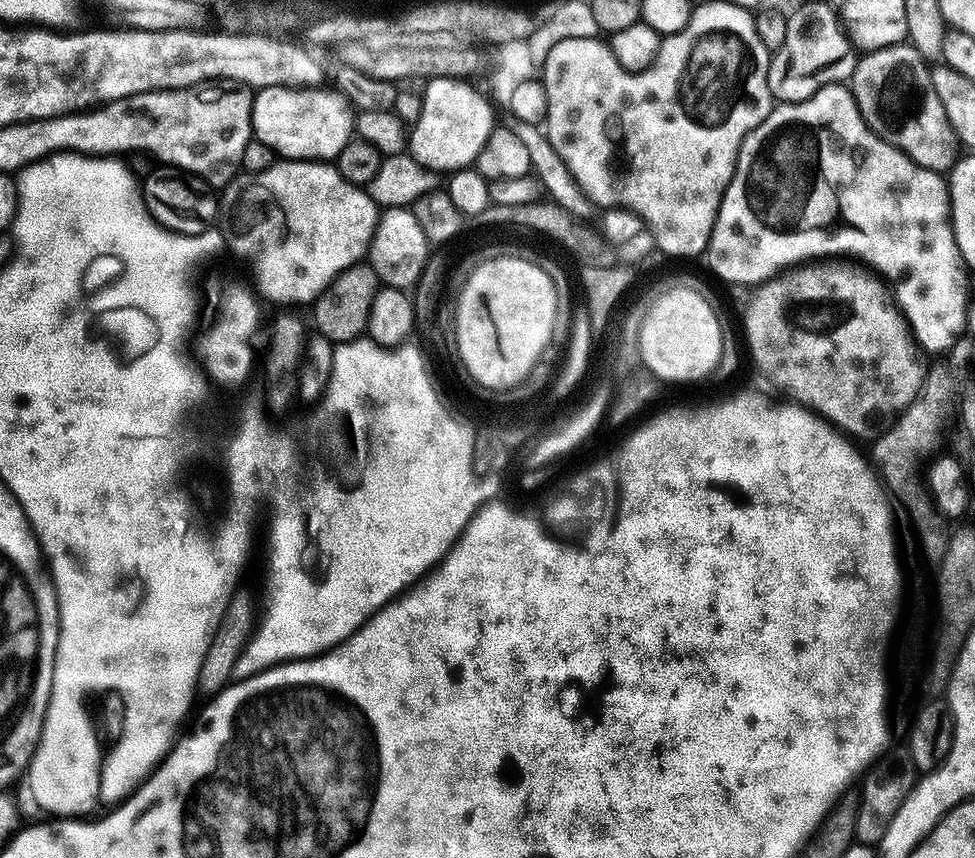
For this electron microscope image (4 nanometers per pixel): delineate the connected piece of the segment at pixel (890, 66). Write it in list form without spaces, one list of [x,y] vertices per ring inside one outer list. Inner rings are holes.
[[[908,42],[864,52],[850,79],[862,118],[887,144],[902,149],[918,166],[944,174],[958,159],[958,141],[938,94],[934,94],[929,61]]]

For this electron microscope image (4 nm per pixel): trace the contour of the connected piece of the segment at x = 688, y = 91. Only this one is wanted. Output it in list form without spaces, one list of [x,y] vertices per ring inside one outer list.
[[[710,30],[700,34],[686,56],[686,62],[678,74],[682,86],[682,112],[686,118],[694,118],[700,128],[720,128],[728,122],[734,108],[754,110],[754,88],[750,88],[750,76],[756,70],[756,50],[738,32]]]

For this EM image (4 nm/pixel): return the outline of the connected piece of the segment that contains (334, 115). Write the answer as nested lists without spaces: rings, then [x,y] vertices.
[[[327,87],[319,88],[261,88],[252,97],[252,130],[255,139],[266,142],[276,151],[277,157],[289,160],[335,161],[337,154],[354,136],[354,109],[348,97],[340,90],[327,92]]]

